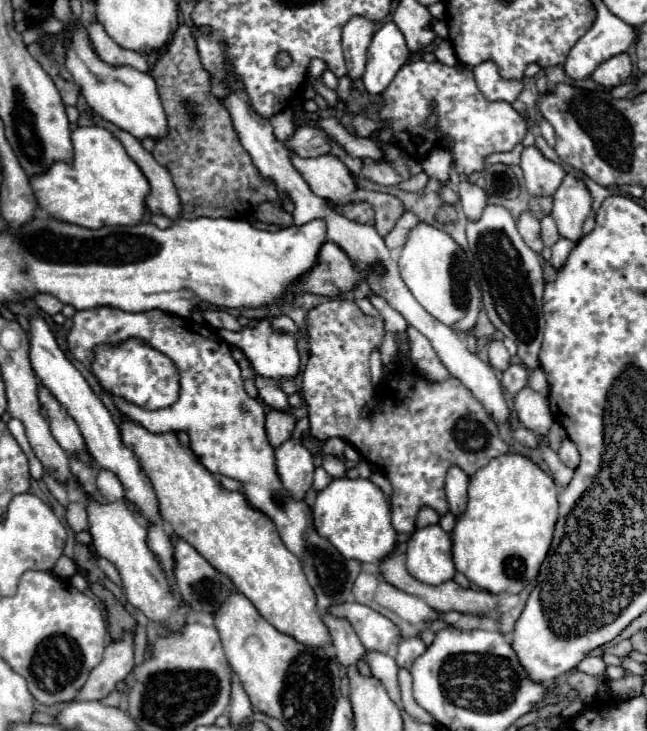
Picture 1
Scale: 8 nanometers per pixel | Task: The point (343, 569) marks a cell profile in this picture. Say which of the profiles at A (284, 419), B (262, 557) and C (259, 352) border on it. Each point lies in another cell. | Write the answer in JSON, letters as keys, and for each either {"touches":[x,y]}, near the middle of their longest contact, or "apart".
{"A":{"touches":[265,434]},"B":{"touches":[295,556]},"C":{"touches":[222,338]}}

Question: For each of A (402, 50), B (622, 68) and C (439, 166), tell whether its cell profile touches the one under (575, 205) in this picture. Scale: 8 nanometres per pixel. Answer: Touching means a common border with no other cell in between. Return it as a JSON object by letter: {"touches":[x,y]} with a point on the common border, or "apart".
{"A":"apart","B":"apart","C":"apart"}

